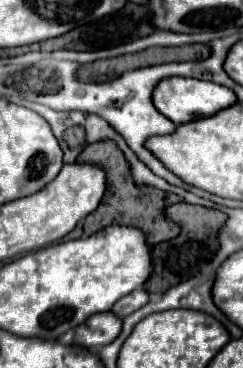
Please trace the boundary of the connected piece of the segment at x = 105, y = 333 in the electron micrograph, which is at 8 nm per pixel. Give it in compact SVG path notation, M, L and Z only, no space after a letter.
M101 312L75 328L71 344L83 346L87 350L97 350L99 346L113 342L119 336L119 332L121 332L121 320L109 312Z

